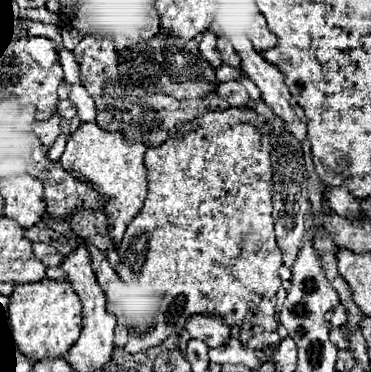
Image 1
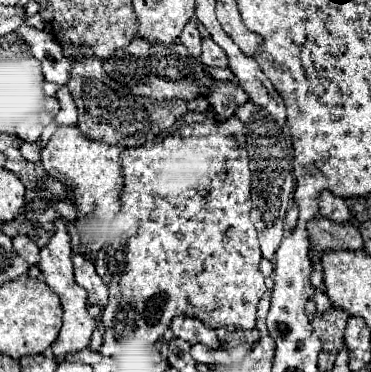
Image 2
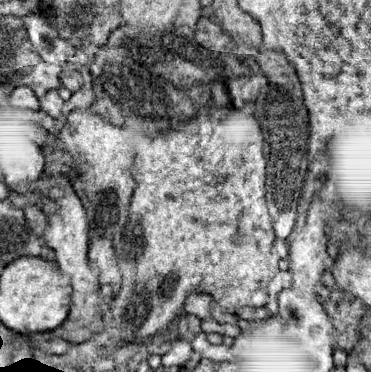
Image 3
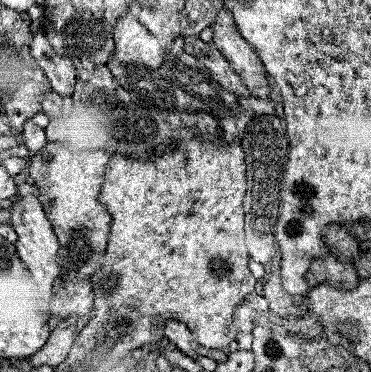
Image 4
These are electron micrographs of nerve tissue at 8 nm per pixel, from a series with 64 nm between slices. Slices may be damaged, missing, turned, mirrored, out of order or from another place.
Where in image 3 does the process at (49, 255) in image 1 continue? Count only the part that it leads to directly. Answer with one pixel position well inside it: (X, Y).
(38, 219)

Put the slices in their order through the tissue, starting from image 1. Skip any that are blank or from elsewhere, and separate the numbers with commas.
1, 2, 3, 4

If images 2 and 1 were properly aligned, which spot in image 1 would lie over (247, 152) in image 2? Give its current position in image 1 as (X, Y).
(266, 155)

